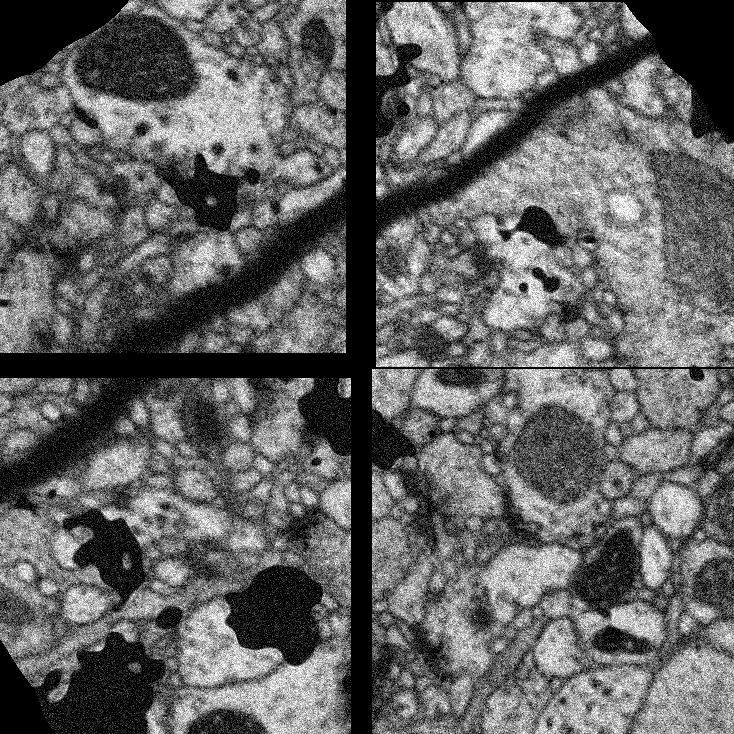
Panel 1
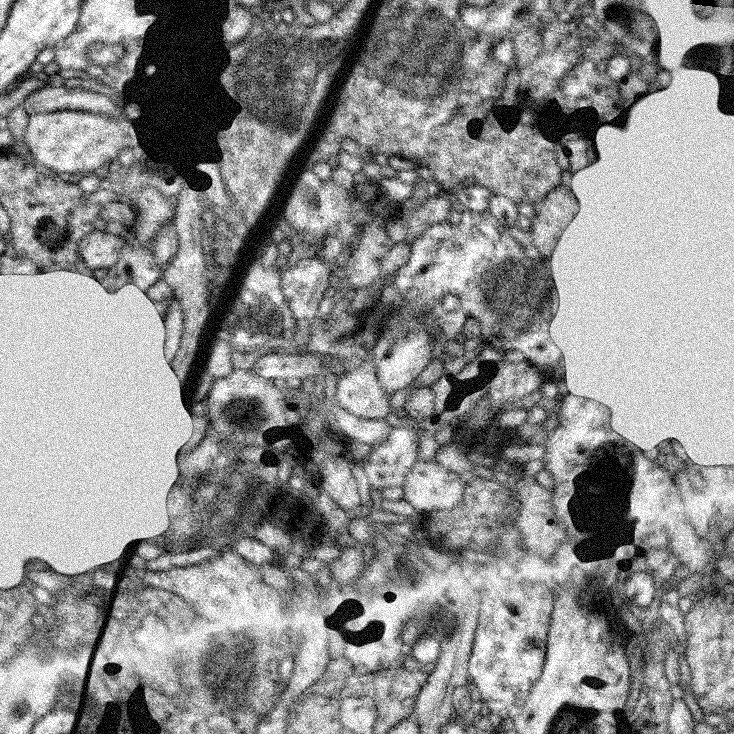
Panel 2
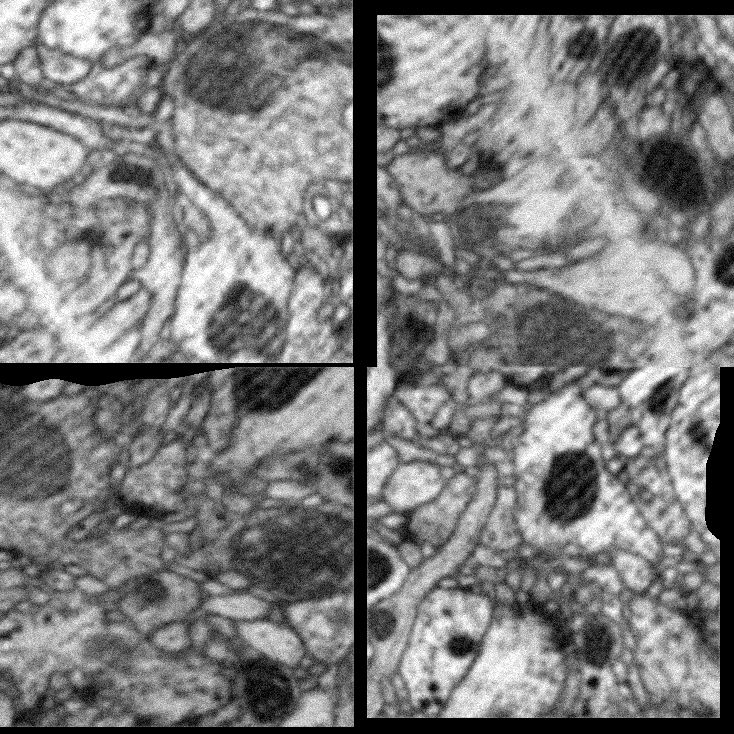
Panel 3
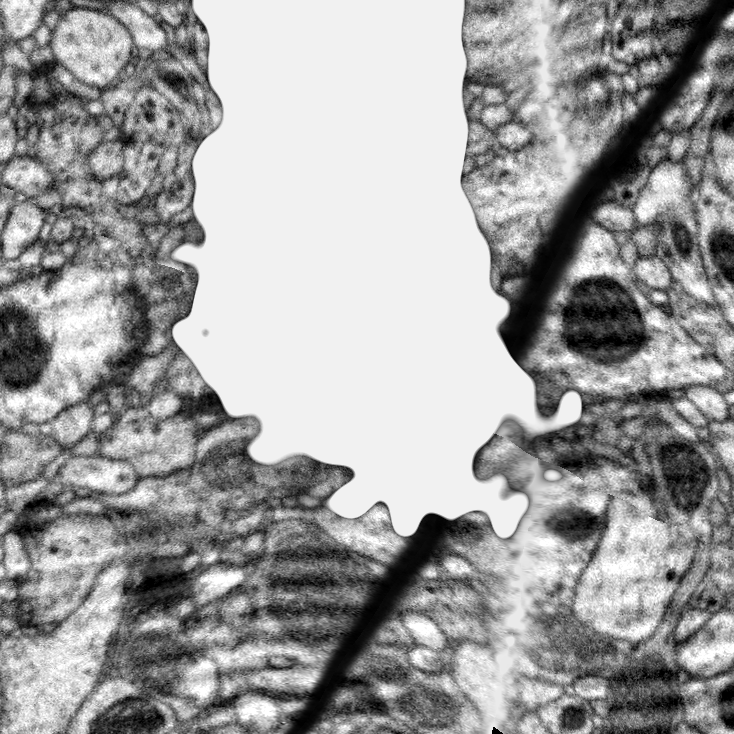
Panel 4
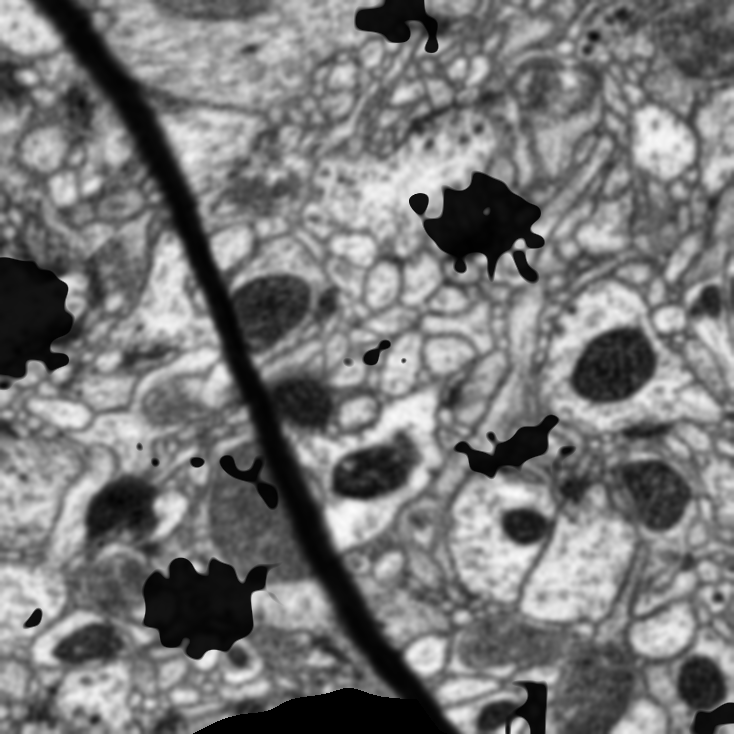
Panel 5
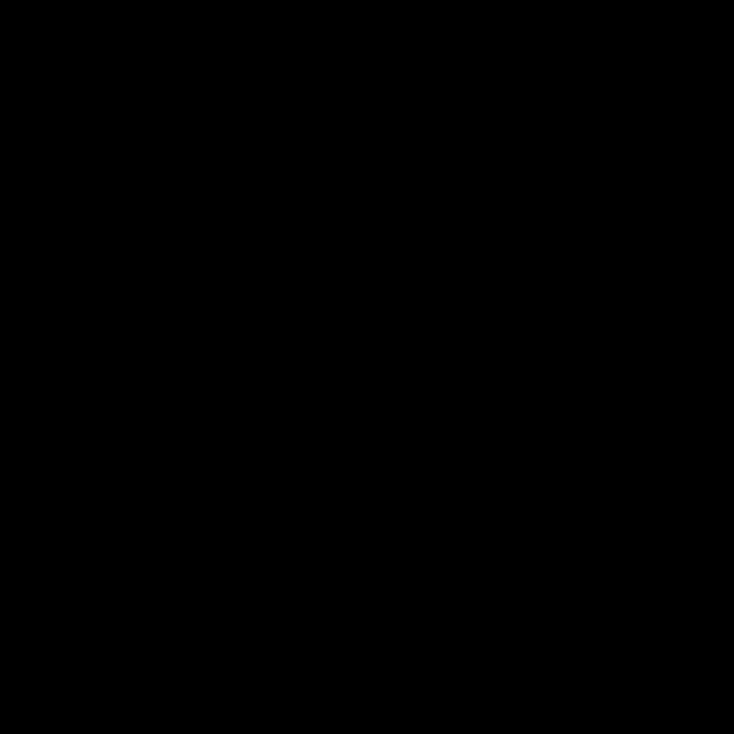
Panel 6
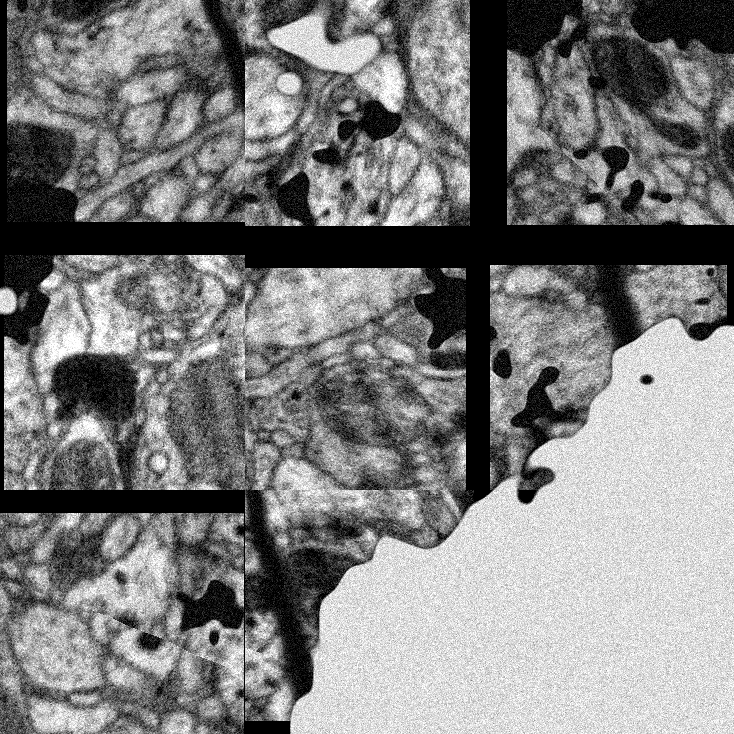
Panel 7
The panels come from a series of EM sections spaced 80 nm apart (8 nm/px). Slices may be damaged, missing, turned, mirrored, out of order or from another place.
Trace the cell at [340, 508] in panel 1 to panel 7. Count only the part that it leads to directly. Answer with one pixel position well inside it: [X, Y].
[217, 154]

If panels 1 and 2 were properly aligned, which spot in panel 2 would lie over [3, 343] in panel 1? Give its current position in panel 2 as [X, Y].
[85, 624]

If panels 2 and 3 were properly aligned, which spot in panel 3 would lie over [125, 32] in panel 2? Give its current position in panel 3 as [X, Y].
[82, 48]

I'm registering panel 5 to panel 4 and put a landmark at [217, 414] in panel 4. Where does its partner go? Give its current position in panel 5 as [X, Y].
[153, 359]

